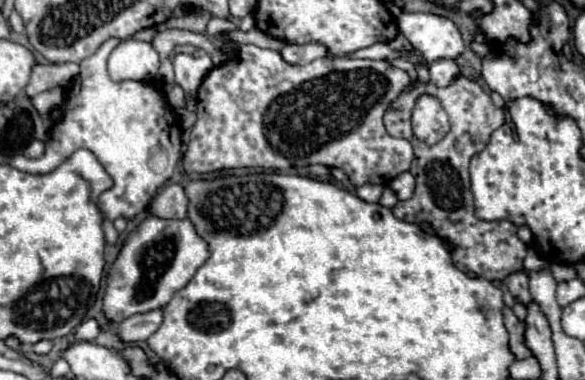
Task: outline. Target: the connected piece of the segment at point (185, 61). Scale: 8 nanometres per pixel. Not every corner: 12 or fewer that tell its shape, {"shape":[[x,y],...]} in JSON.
{"shape":[[180,53],[174,57],[176,83],[194,111],[198,85],[214,67],[212,57]]}

